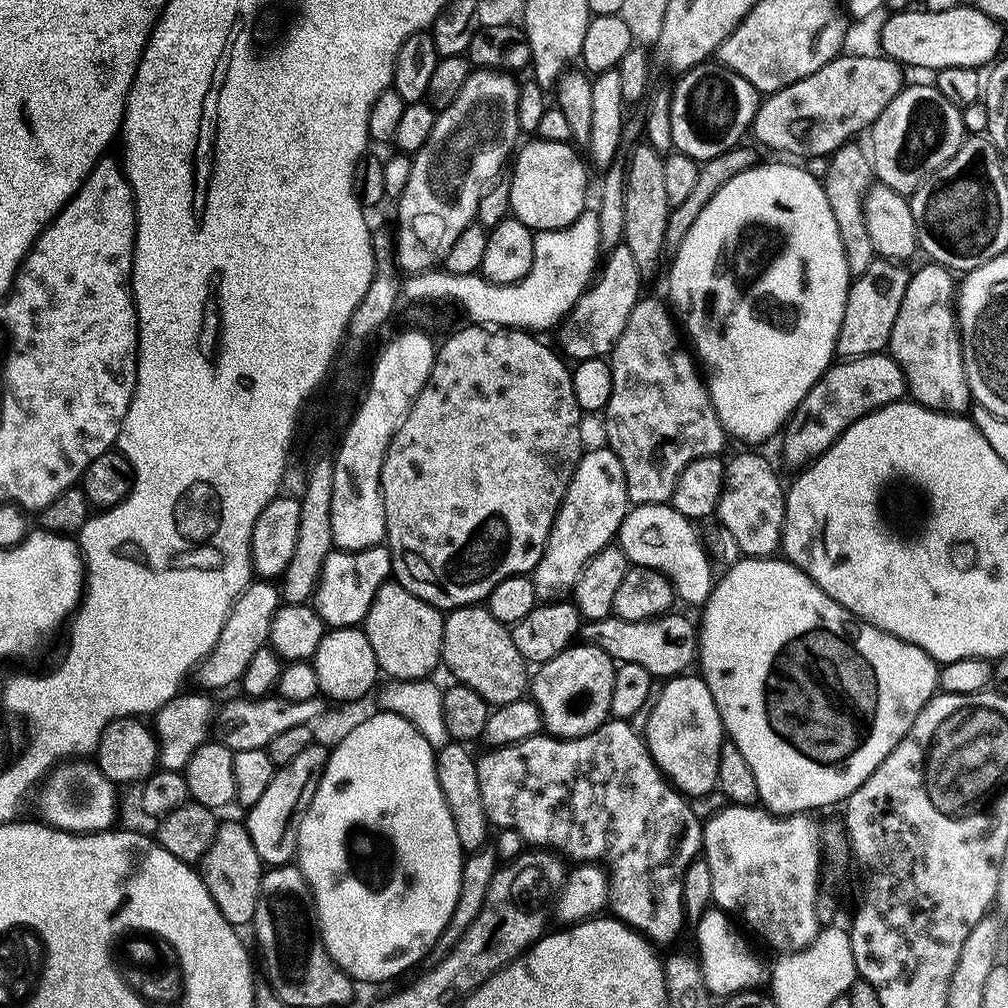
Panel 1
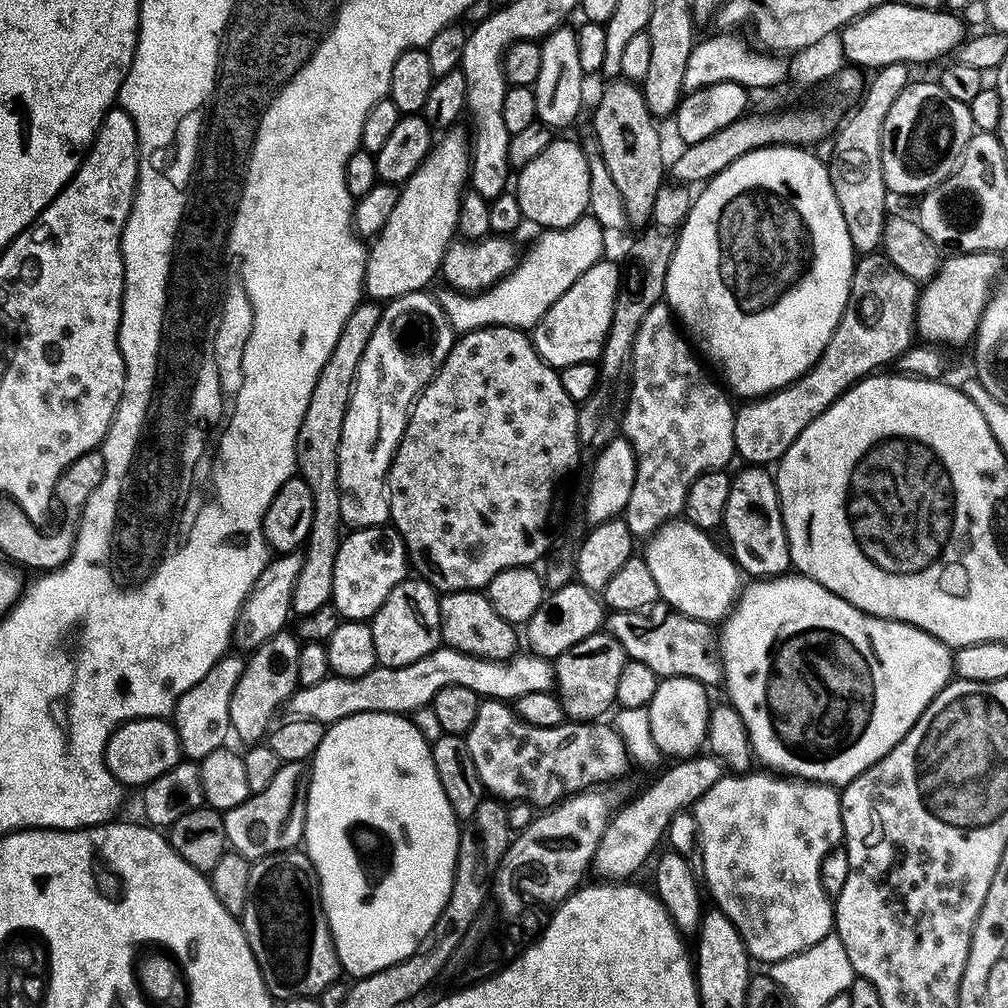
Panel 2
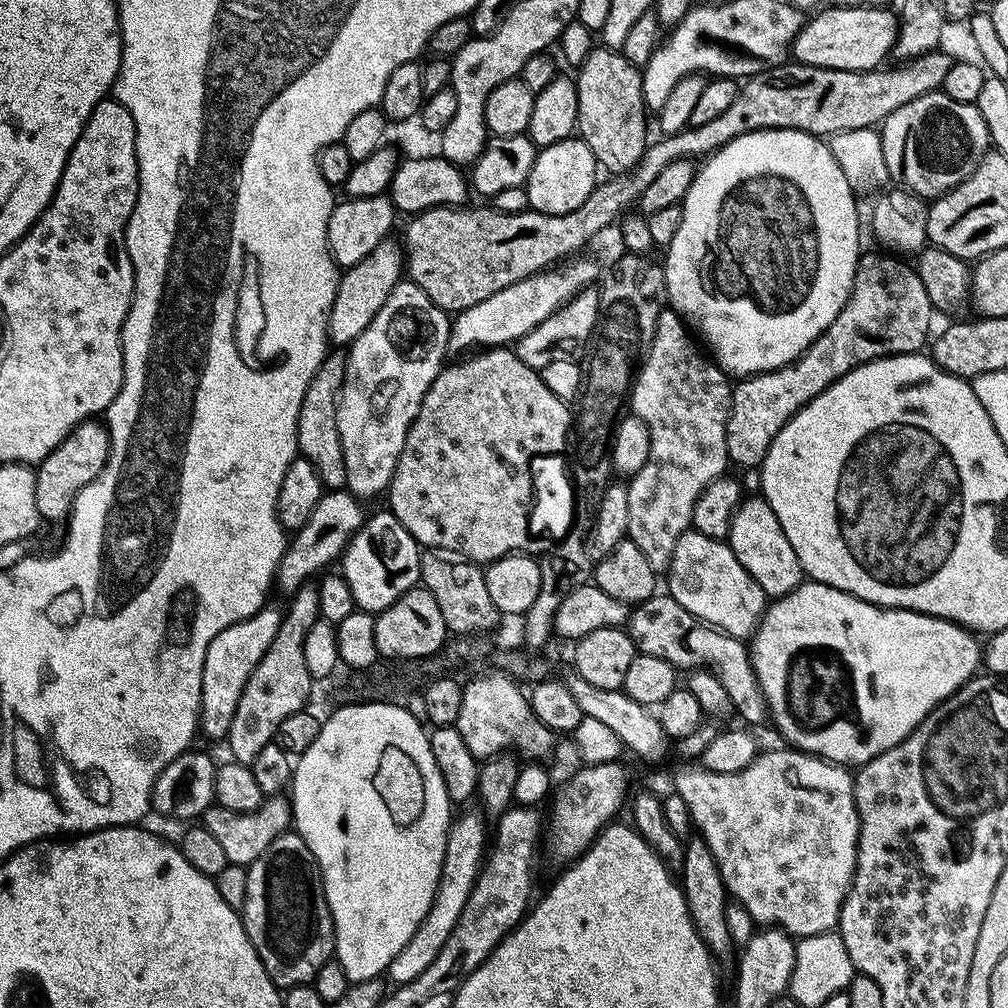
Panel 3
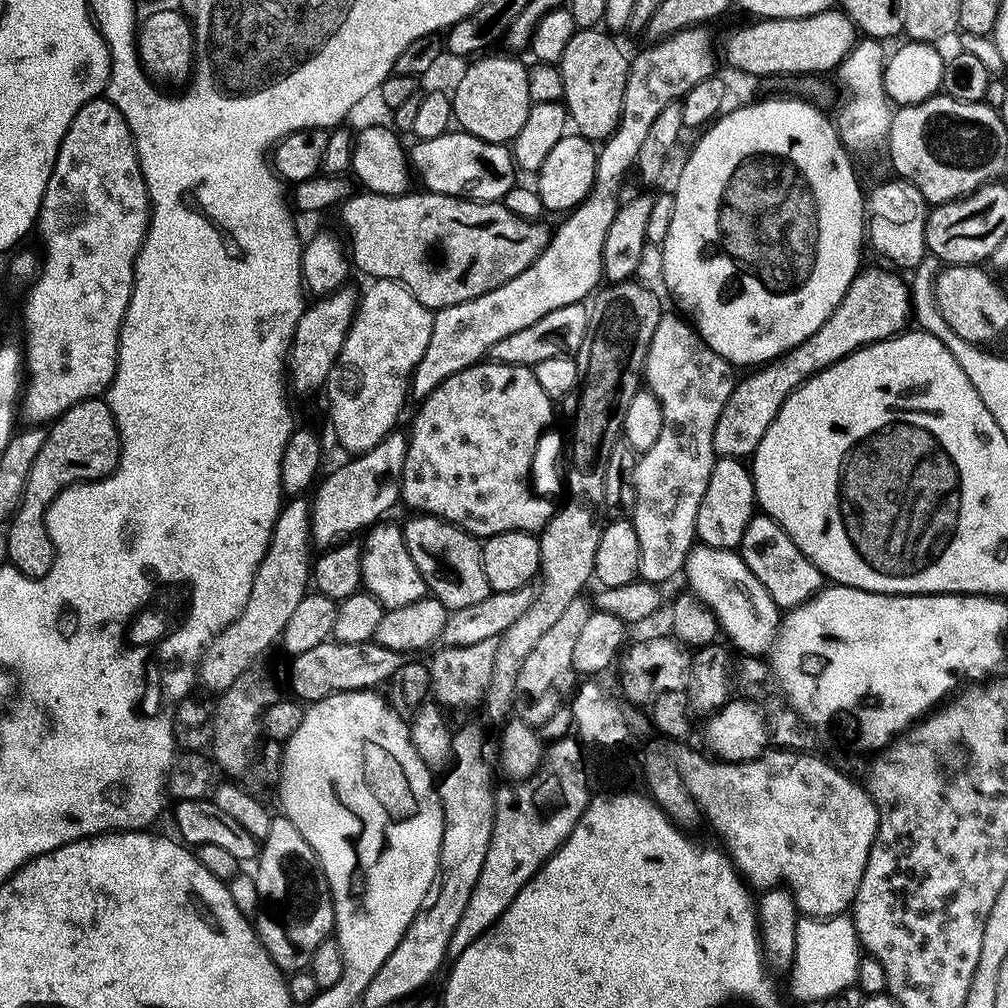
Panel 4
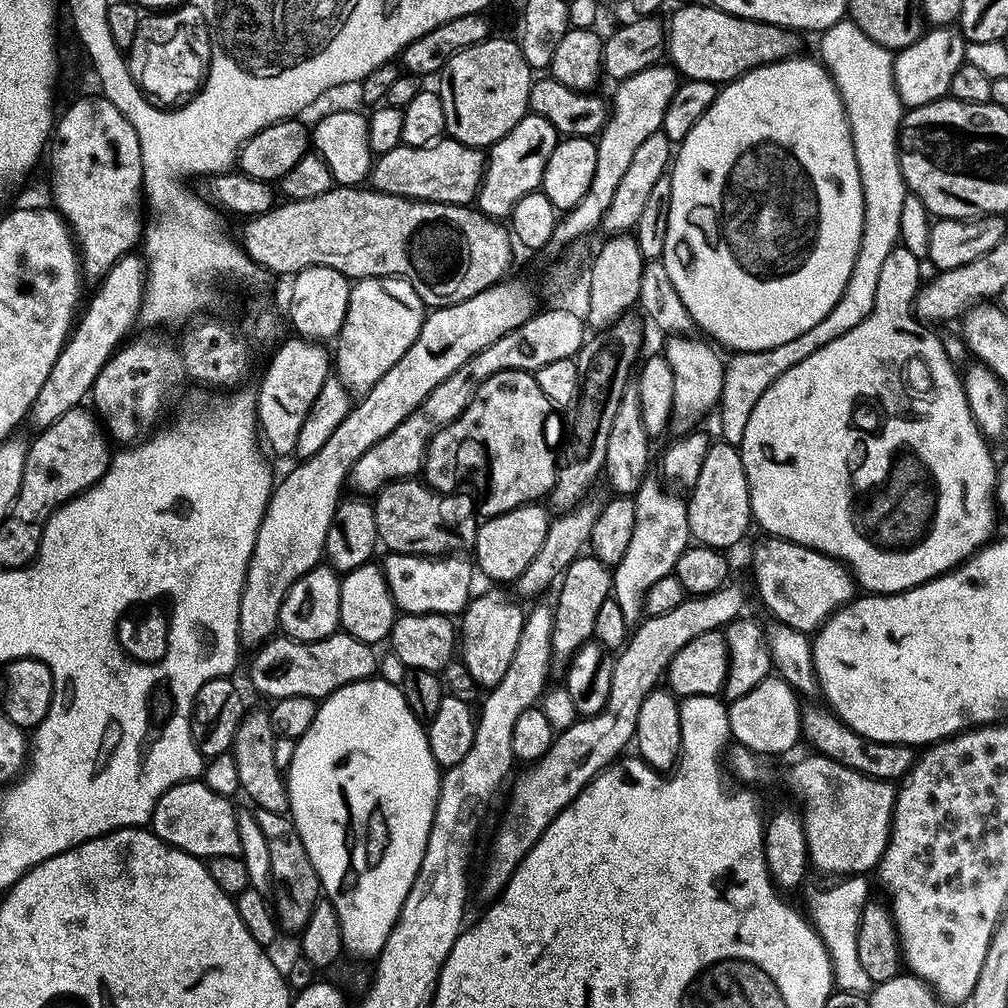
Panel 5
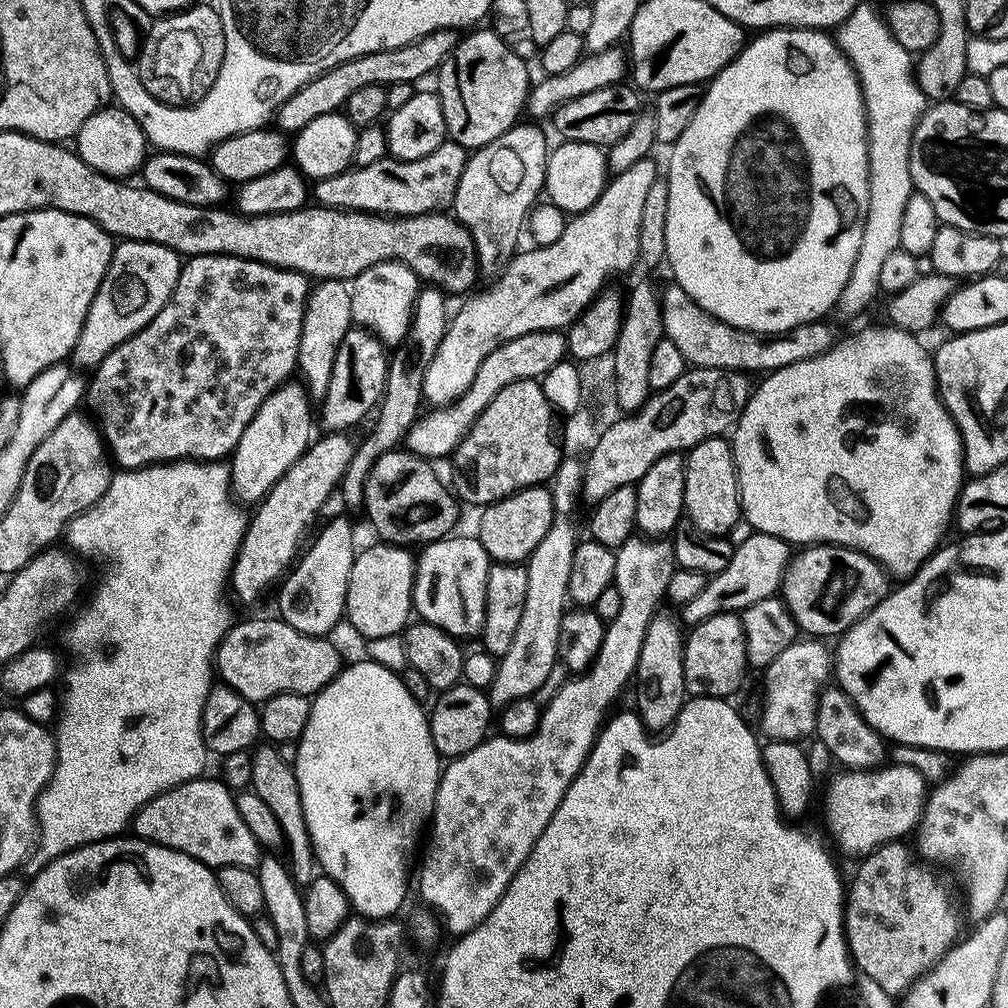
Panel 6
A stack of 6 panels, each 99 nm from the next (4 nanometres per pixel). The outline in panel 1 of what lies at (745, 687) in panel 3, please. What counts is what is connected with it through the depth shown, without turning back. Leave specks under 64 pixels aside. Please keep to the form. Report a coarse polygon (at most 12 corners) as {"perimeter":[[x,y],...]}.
{"perimeter":[[669,614],[585,625],[587,643],[655,679],[689,671],[697,625]]}

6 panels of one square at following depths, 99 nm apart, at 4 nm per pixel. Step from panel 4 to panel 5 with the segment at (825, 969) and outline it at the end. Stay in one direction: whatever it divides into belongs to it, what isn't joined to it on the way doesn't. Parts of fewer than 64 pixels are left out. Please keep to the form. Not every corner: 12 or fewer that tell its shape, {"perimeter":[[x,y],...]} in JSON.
{"perimeter":[[867,875],[837,879],[806,915],[839,991],[874,988],[858,958]]}

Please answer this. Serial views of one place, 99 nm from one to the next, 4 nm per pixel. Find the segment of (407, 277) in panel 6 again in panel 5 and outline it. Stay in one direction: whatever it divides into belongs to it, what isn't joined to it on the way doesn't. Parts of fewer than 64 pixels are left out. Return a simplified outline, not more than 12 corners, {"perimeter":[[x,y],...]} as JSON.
{"perimeter":[[361,280],[334,370],[363,398],[418,342],[410,282]]}

